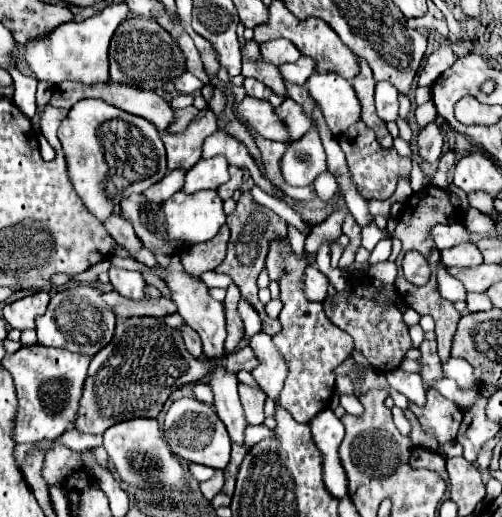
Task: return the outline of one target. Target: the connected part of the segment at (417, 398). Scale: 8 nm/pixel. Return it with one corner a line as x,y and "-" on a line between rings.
395,368
393,372
387,372
385,376
387,376
387,382
397,392
405,394
413,404
417,404
417,406
425,404
425,386
423,386
419,374
409,374
409,372

